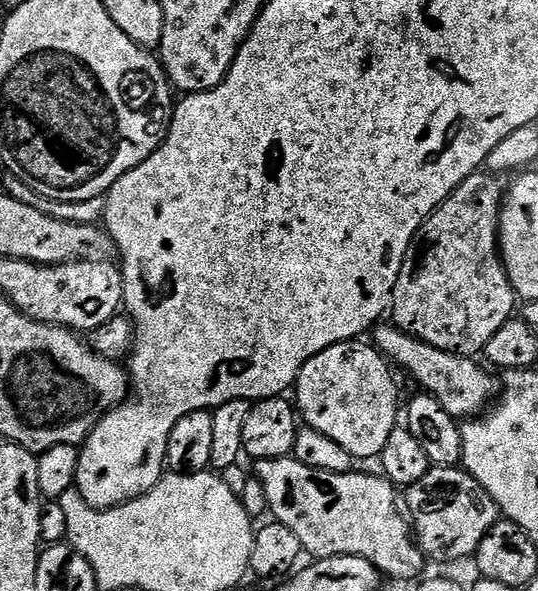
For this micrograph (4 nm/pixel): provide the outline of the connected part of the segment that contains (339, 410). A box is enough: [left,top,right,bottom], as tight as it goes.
[294,340,402,461]

